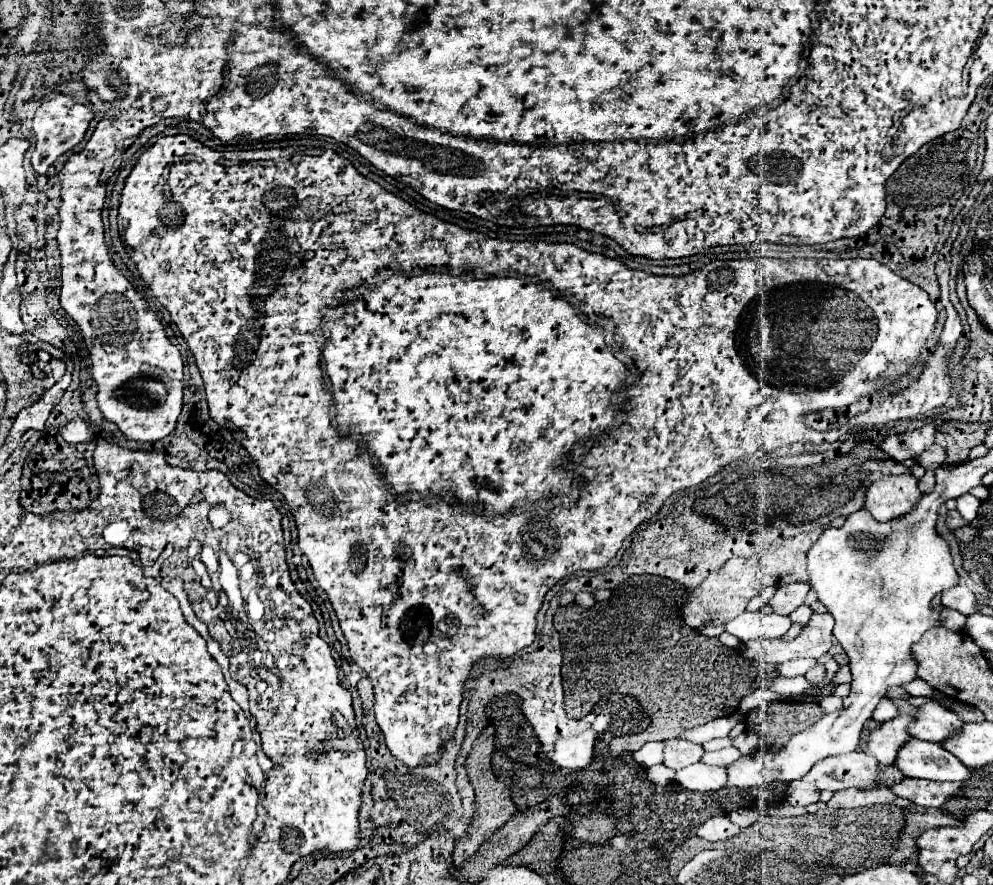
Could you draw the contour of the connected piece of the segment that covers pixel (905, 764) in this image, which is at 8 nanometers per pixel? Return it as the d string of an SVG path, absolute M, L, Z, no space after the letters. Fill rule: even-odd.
M911 738L905 742L895 758L895 766L905 778L925 778L935 782L963 782L971 776L951 752L943 752L935 742Z

